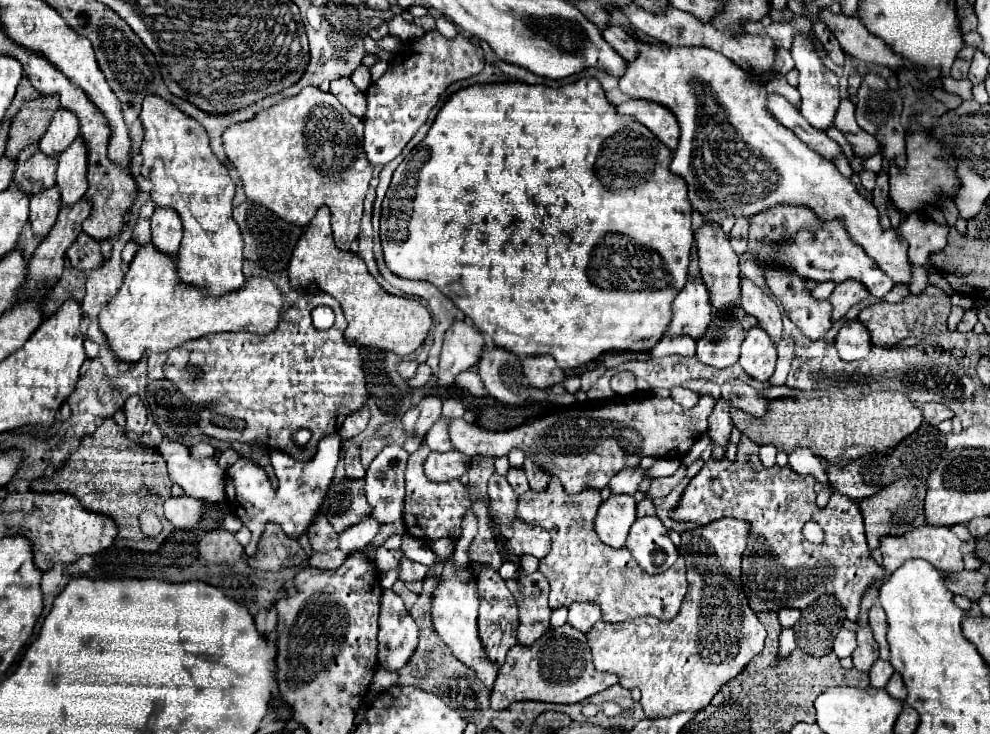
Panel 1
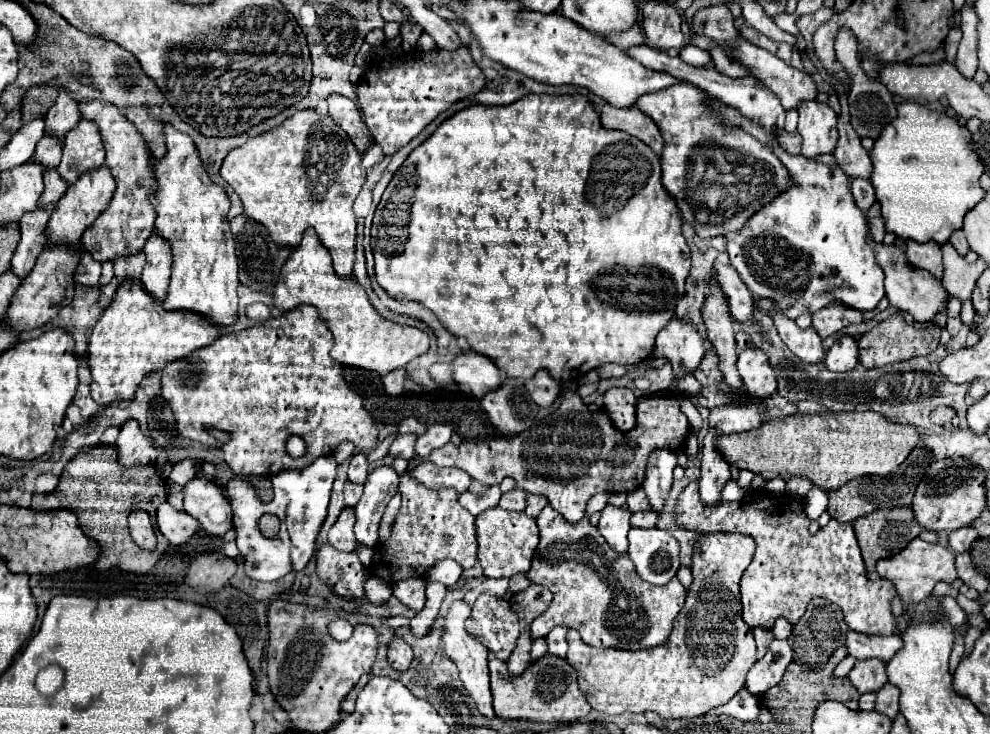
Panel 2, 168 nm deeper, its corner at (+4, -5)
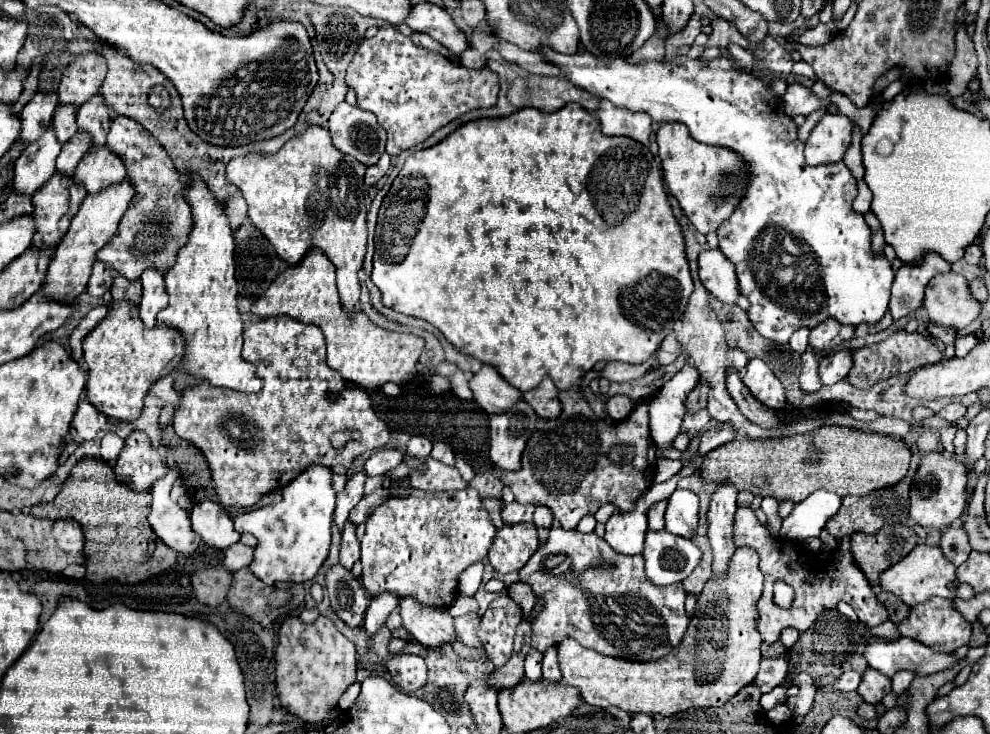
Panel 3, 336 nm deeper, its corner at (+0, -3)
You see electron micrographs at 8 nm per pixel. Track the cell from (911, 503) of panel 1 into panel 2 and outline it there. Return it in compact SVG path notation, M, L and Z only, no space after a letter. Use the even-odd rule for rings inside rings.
M894 508L894 510L872 512L866 518L858 518L852 524L852 528L854 528L854 534L856 534L858 546L862 550L862 558L864 558L864 564L866 564L868 572L876 570L878 560L890 558L890 556L898 554L900 550L904 550L910 544L910 540L914 540L922 530L922 526L914 520L914 514L912 514L910 508Z

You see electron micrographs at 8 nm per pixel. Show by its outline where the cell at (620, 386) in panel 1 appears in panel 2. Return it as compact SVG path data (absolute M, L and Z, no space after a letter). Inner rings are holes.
M610 388L604 394L604 408L618 430L626 432L634 428L636 422L636 396L630 388Z

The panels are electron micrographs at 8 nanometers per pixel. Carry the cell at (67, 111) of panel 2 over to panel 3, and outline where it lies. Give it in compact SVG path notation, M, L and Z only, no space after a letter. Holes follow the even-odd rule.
M86 54L76 58L64 70L62 82L58 86L58 102L62 106L80 108L82 102L94 98L106 76L106 62L98 54Z

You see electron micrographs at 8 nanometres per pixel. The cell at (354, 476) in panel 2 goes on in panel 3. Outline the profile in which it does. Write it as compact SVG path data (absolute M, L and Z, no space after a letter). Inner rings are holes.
M358 472L354 474L352 478L348 478L344 490L338 494L338 500L336 500L336 510L334 510L334 522L336 526L342 530L344 522L348 520L348 512L350 508L354 508L360 498L364 496L364 482L366 482L366 472Z

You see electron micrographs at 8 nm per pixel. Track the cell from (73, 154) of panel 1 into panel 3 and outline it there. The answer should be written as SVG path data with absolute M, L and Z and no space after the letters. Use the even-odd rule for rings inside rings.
M94 96L90 104L82 104L78 110L76 122L78 122L78 132L86 132L92 138L92 148L102 148L106 144L106 134L110 128L110 116L114 110L104 104L102 96Z

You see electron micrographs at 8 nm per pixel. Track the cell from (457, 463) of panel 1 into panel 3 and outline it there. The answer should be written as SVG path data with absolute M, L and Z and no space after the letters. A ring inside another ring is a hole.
M406 456L406 462L412 468L408 480L410 480L410 486L414 488L420 488L426 492L442 492L442 490L462 490L470 486L468 482L464 482L456 466L442 464L430 456L426 460Z

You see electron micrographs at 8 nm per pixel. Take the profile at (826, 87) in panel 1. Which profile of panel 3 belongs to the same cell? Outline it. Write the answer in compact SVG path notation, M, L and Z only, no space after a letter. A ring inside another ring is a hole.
M824 114L824 118L812 128L806 140L806 162L828 164L844 158L844 152L850 144L852 122L842 114Z

